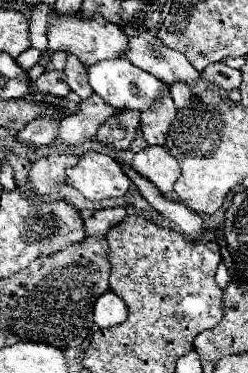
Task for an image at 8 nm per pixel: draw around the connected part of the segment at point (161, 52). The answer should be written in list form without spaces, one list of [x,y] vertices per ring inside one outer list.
[[[127,26],[125,32],[129,38],[129,54],[125,56],[137,68],[151,72],[167,84],[185,82],[187,86],[193,86],[199,82],[199,72],[189,64],[189,60],[161,44],[157,36],[149,34],[147,30],[135,30]]]

